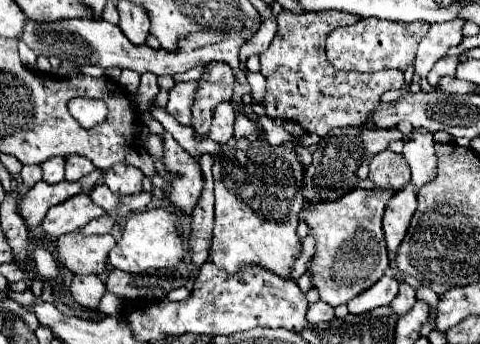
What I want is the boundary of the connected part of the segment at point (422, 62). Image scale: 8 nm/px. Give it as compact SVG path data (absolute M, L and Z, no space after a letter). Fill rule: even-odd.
M450 21L450 23L440 23L432 25L426 37L422 37L416 53L416 77L426 77L428 71L434 67L438 59L442 59L450 47L460 45L462 41L462 25L464 21Z

